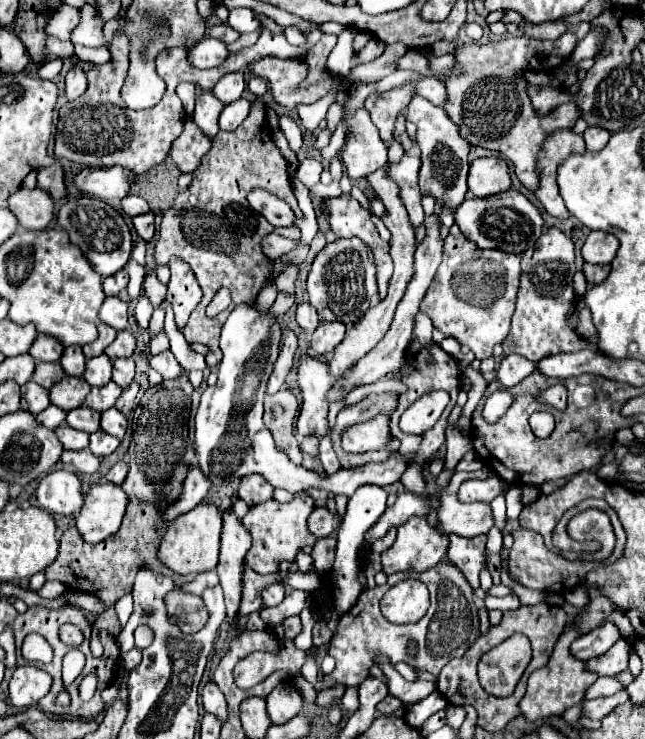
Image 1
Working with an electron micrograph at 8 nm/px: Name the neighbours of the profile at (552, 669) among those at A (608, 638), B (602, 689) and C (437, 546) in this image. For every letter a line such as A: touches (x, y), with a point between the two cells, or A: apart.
A: touches (572, 653)
B: touches (588, 687)
C: apart

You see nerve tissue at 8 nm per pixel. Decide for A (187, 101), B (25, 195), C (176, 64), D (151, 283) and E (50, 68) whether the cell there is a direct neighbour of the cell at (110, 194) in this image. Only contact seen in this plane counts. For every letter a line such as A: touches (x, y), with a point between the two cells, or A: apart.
A: apart
B: apart
C: touches (107, 164)
D: apart
E: apart

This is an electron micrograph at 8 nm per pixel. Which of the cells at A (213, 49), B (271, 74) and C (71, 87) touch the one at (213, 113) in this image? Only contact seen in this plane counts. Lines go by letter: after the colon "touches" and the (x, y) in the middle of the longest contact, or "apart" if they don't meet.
A: apart
B: apart
C: apart

